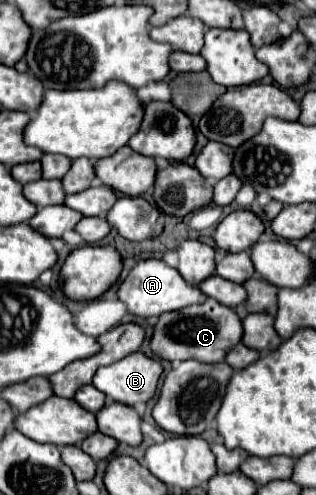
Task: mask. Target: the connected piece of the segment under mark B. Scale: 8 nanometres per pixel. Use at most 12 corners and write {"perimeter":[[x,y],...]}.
{"perimeter":[[134,352],[92,384],[134,406],[156,394],[164,368]]}

